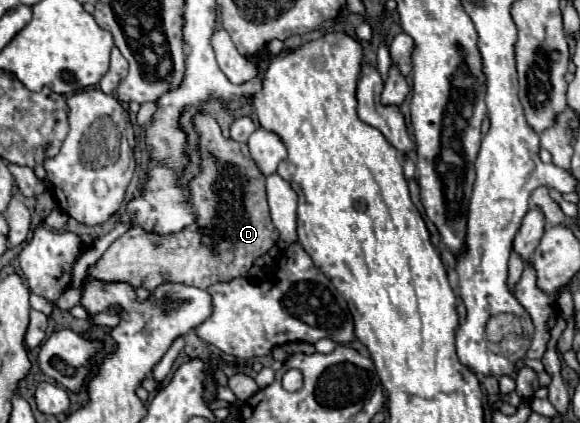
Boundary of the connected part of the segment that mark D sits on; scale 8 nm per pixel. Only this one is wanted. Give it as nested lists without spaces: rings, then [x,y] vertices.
[[[199,108],[193,126],[201,134],[203,152],[203,172],[189,182],[191,202],[199,216],[197,222],[169,238],[157,238],[157,234],[145,234],[145,230],[127,230],[89,266],[79,286],[71,286],[61,294],[57,300],[59,310],[69,312],[81,304],[89,276],[101,282],[127,282],[135,290],[141,286],[153,290],[165,282],[181,282],[207,290],[211,284],[245,276],[253,262],[277,244],[279,234],[269,218],[265,176],[255,166],[247,144],[225,140],[217,122],[203,108]]]

